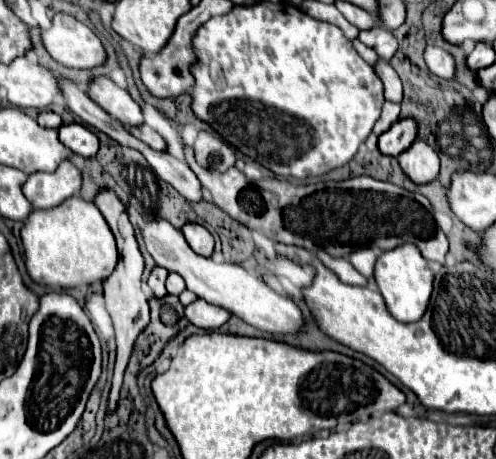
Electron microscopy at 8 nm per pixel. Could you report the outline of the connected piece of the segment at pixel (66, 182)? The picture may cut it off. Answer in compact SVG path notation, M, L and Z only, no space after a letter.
M63 162L55 172L35 172L23 184L23 194L33 208L55 208L81 188L81 170Z

